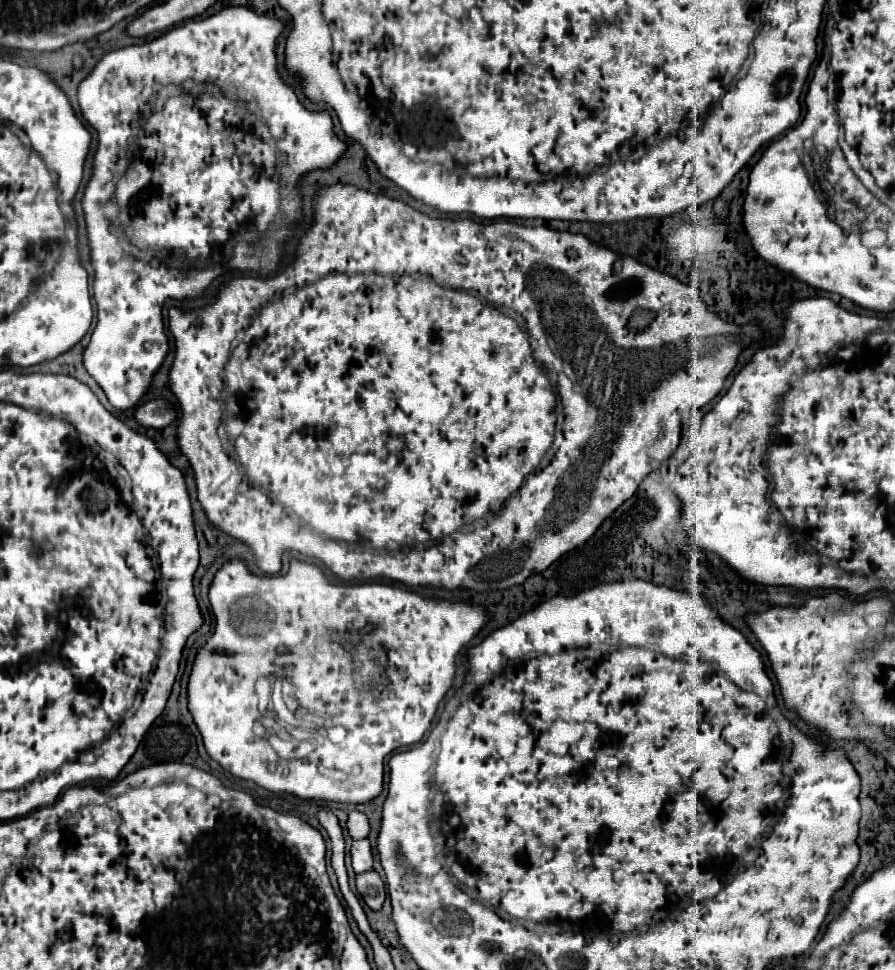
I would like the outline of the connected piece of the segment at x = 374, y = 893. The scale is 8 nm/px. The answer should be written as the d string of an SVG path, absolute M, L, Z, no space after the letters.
M368 871L364 875L358 875L356 877L356 887L358 887L358 893L362 895L364 903L372 911L380 911L382 909L386 891L384 891L384 883L382 883L382 879L380 879L380 875L376 871Z

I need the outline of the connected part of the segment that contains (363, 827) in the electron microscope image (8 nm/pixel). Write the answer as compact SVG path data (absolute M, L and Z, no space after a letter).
M350 811L348 815L348 833L354 841L358 839L366 839L368 833L370 833L370 827L368 827L368 819L364 813L360 811Z

